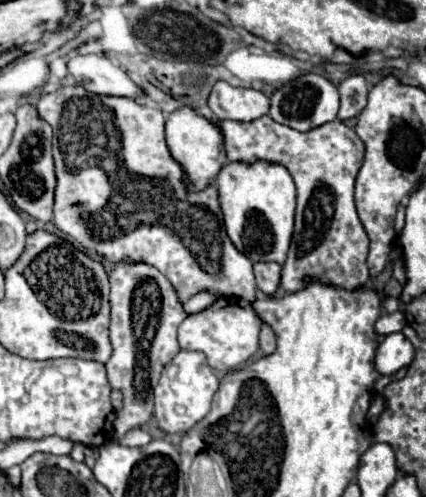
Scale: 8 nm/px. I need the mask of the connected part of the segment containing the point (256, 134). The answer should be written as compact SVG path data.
M264 115L260 119L254 119L250 123L240 121L216 121L222 137L228 161L240 161L240 163L256 163L256 161L270 161L284 165L288 173L292 175L296 183L296 229L290 243L288 259L282 265L282 289L286 291L300 291L306 287L308 281L322 281L324 285L342 287L342 289L360 289L370 279L368 267L366 267L366 255L368 255L368 235L356 215L354 207L354 181L362 167L364 159L364 143L356 135L354 129L346 127L340 119L330 121L326 125L320 125L318 129L300 133L292 131L286 125L276 123L270 115Z

